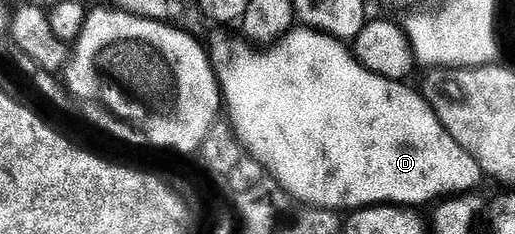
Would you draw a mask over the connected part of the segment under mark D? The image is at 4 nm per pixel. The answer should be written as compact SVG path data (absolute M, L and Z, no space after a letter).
M292 29L280 40L279 44L272 46L268 51L271 52L267 56L251 55L247 48L241 48L223 68L221 66L218 68L217 78L221 84L221 95L226 104L233 102L234 99L256 99L259 103L267 103L267 115L246 115L243 112L235 111L229 115L229 123L232 128L239 123L239 126L234 128L234 132L240 137L246 150L248 152L251 150L252 157L261 166L271 170L270 178L278 186L288 193L303 191L299 195L300 201L298 199L300 204L310 205L312 208L330 209L340 209L339 207L362 207L363 209L368 205L380 204L415 205L413 203L427 203L430 199L439 201L444 197L458 197L476 190L475 186L478 185L479 179L481 180L477 161L469 157L469 153L465 153L461 145L457 145L457 141L453 141L451 134L443 128L442 121L435 116L433 109L416 88L414 91L413 88L406 87L408 85L406 82L395 82L368 71L342 42L322 32Z

